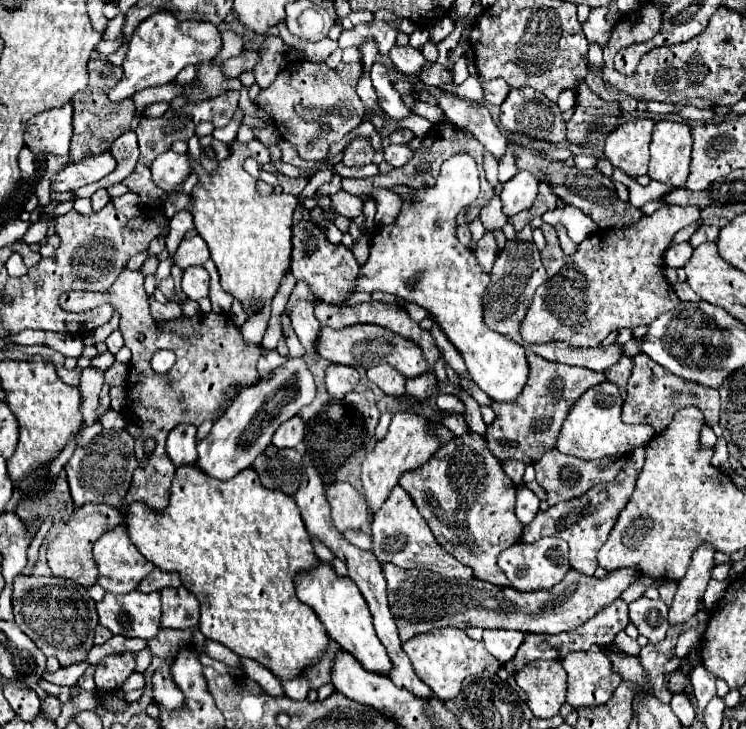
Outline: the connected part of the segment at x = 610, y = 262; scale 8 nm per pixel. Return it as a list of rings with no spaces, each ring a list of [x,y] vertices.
[[[661,206],[651,216],[639,218],[631,228],[593,232],[579,244],[573,256],[563,254],[555,228],[551,224],[541,224],[547,240],[541,252],[547,280],[535,290],[521,326],[523,340],[533,344],[561,340],[573,346],[599,346],[609,332],[649,326],[657,316],[679,306],[681,300],[675,298],[661,270],[661,258],[673,236],[695,224],[699,214],[701,210],[693,206]]]

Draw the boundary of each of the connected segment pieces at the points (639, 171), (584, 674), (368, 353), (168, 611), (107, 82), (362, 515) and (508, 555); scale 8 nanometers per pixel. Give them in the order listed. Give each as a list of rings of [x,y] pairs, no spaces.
[[[637,118],[607,134],[603,148],[605,156],[615,168],[623,170],[631,178],[647,174],[649,136],[653,132],[653,124],[655,122],[649,118]]]
[[[597,646],[589,652],[573,652],[561,664],[567,672],[567,702],[573,708],[605,704],[621,684],[611,670],[611,660]]]
[[[357,324],[357,326],[347,326],[341,330],[333,328],[321,328],[319,338],[317,338],[317,354],[331,364],[345,364],[351,368],[371,368],[381,362],[391,364],[395,370],[399,370],[405,378],[415,378],[427,370],[427,362],[423,360],[421,348],[413,346],[411,340],[405,340],[403,336],[397,336],[395,332],[389,332],[381,326],[373,324]]]
[[[183,586],[161,590],[161,628],[197,628],[199,600]]]
[[[91,60],[89,62],[89,86],[85,92],[79,92],[73,96],[73,136],[71,136],[71,146],[69,146],[69,158],[71,162],[79,162],[85,156],[97,156],[105,150],[111,148],[113,140],[129,130],[129,124],[135,116],[135,106],[133,100],[123,100],[121,104],[113,104],[107,98],[109,88],[121,80],[121,68],[113,66],[103,60]]]
[[[349,482],[329,484],[325,496],[331,506],[331,518],[339,532],[349,528],[369,530],[371,522],[365,512],[365,500],[361,500],[361,494]]]
[[[541,538],[533,544],[513,544],[507,550],[499,554],[499,568],[503,574],[509,578],[511,586],[529,592],[529,590],[541,590],[541,588],[551,588],[563,576],[567,574],[569,566],[569,546],[561,538]]]

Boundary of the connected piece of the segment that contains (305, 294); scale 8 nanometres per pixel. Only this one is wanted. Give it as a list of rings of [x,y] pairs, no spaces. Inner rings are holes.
[[[303,281],[296,282],[296,286],[287,302],[287,306],[286,306],[287,314],[290,314],[291,308],[293,308],[293,306],[295,306],[295,304],[299,300],[307,301],[313,305],[318,304],[319,302],[322,302],[322,300],[319,300],[318,298],[315,297],[315,295],[311,292],[308,284]]]

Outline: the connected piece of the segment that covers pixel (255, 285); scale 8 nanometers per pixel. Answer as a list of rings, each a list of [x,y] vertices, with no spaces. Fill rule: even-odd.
[[[257,138],[249,144],[229,142],[229,156],[221,160],[217,170],[205,172],[197,160],[189,158],[199,182],[191,196],[193,224],[199,236],[207,242],[211,260],[215,262],[221,286],[243,304],[249,300],[271,300],[279,288],[285,270],[291,264],[291,218],[297,206],[295,196],[261,196],[255,188],[255,178],[243,170],[245,158],[253,156],[259,164],[271,162],[269,148]]]

